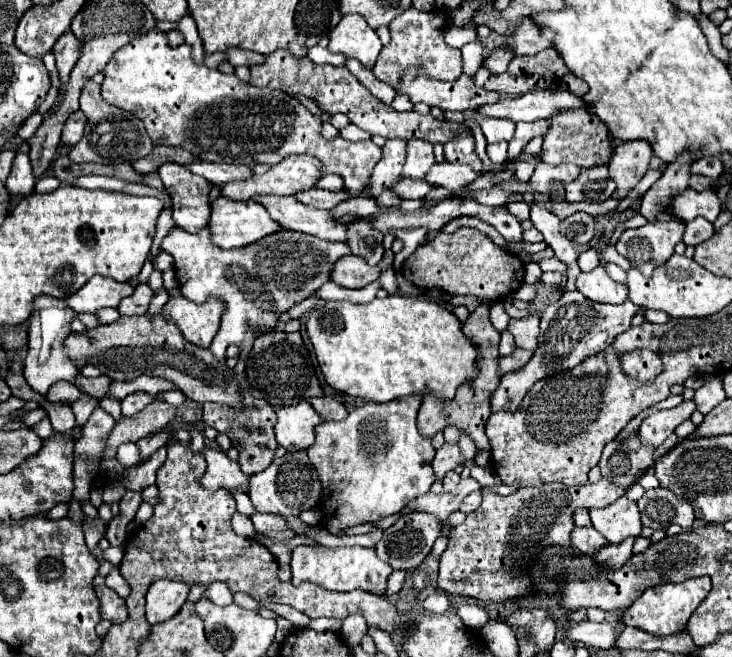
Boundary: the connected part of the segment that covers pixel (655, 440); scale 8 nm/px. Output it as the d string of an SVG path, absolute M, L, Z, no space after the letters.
M684 399L678 407L672 409L662 409L662 411L652 411L638 429L638 435L642 437L642 441L650 443L652 447L658 447L670 433L674 433L674 429L690 419L690 415L694 413L696 403L694 399Z

